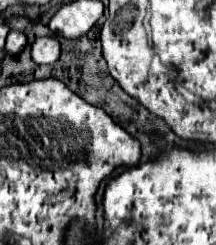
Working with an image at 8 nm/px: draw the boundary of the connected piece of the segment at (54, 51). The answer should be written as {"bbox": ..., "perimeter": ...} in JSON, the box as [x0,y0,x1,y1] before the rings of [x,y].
{"bbox":[30,38,60,64],"perimeter":[[[36,38],[30,46],[30,54],[36,64],[54,64],[60,56],[60,44],[56,38]]]}

